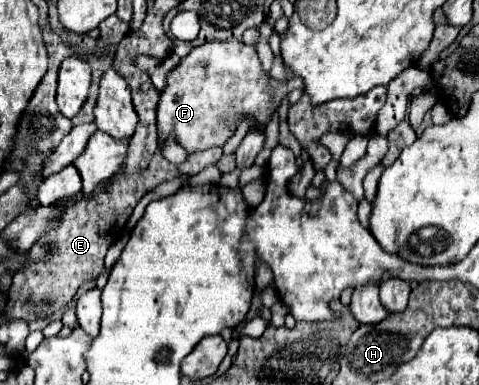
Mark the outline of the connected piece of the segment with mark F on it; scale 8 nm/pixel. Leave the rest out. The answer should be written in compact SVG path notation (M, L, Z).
M207 42L191 50L191 54L183 58L179 66L167 76L167 88L161 92L159 100L159 140L175 134L177 142L187 152L223 146L225 140L229 140L235 132L235 114L243 112L259 126L265 126L271 118L271 112L279 106L281 98L291 90L303 90L303 78L291 78L285 82L269 78L269 74L261 70L257 52L251 46L243 42Z

